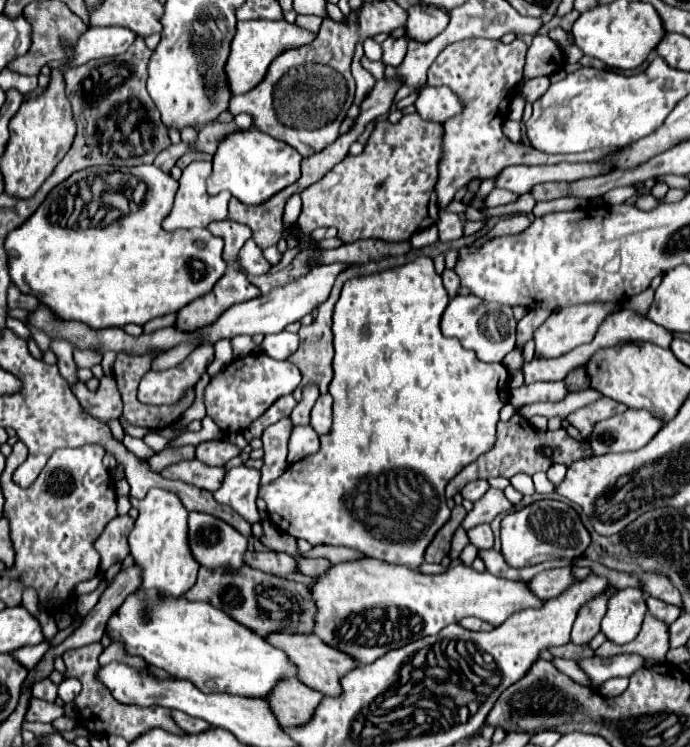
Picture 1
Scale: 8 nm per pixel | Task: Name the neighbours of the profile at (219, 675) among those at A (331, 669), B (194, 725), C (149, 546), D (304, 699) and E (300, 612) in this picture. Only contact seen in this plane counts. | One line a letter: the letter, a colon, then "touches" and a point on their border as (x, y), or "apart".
A: touches (285, 654)
B: apart
C: touches (161, 592)
D: touches (277, 683)
E: touches (225, 613)

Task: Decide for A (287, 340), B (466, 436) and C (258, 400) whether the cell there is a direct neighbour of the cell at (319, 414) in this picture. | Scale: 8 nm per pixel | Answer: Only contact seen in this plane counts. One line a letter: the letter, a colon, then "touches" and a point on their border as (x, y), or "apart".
A: apart
B: touches (332, 414)
C: apart

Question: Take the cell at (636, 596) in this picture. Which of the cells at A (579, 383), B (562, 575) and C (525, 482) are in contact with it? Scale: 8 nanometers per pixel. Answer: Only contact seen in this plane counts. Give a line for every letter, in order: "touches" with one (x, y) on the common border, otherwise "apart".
A: apart
B: apart
C: apart

